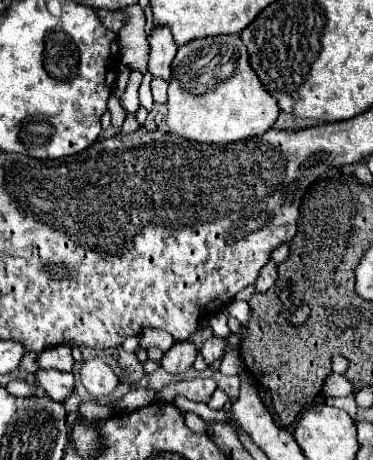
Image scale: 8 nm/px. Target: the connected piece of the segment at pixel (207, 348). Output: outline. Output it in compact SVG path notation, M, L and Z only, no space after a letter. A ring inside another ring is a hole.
M209 338L209 340L203 344L203 348L201 348L199 352L201 352L203 360L211 366L217 358L221 358L223 346L225 346L225 340L223 340L223 338Z

